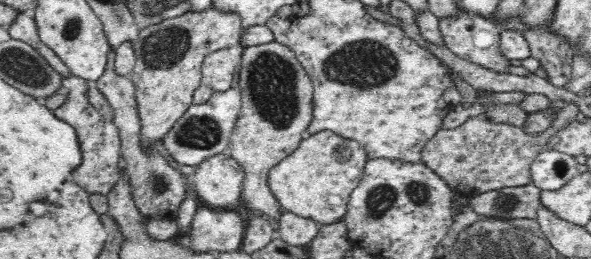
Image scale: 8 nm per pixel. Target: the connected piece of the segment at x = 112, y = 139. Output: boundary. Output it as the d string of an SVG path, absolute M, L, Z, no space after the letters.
M71 75L65 77L61 82L67 89L65 102L53 110L53 115L63 122L69 123L77 133L79 151L81 151L81 164L73 168L73 180L83 186L89 194L101 194L107 196L116 182L121 178L122 152L120 151L120 132L113 120L107 120L88 99L88 81Z

